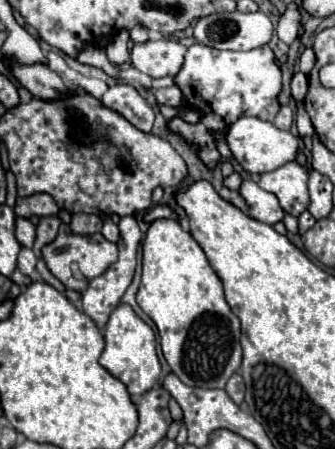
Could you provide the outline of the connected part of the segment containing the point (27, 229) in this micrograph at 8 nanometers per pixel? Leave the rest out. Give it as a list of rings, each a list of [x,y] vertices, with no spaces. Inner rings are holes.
[[[18,217],[16,219],[16,239],[18,239],[18,243],[24,245],[24,247],[32,247],[34,237],[36,237],[36,227],[30,223],[30,219]]]

